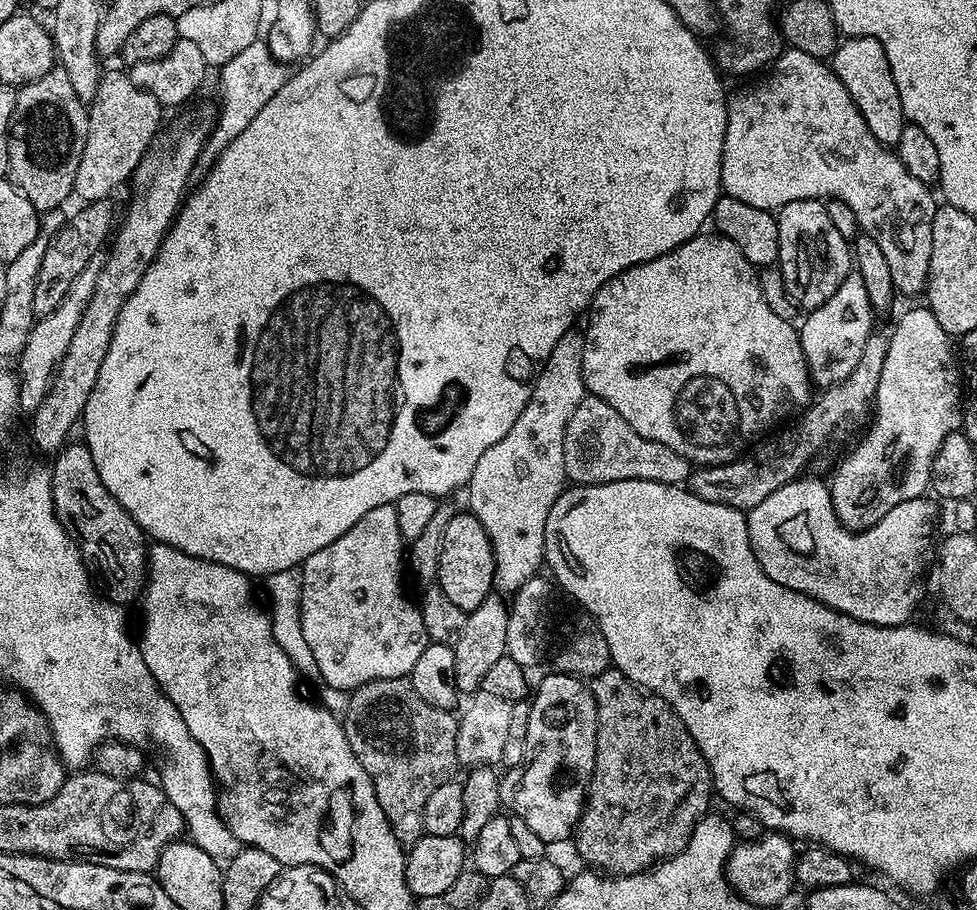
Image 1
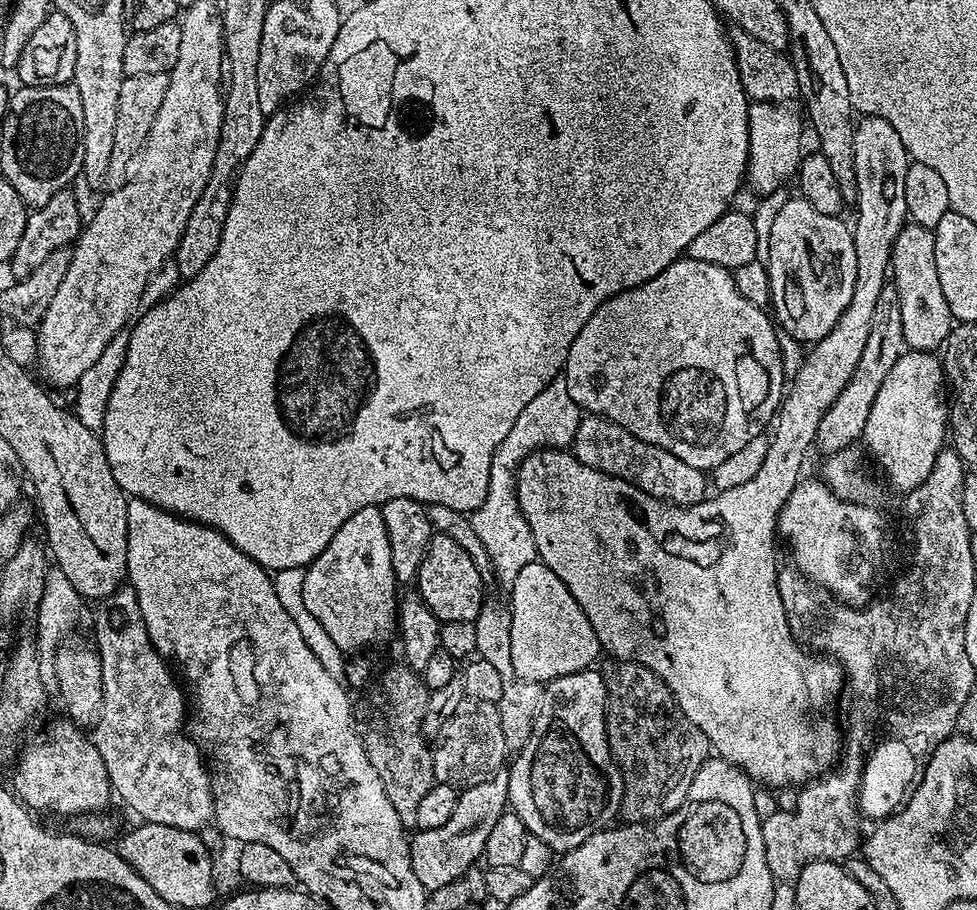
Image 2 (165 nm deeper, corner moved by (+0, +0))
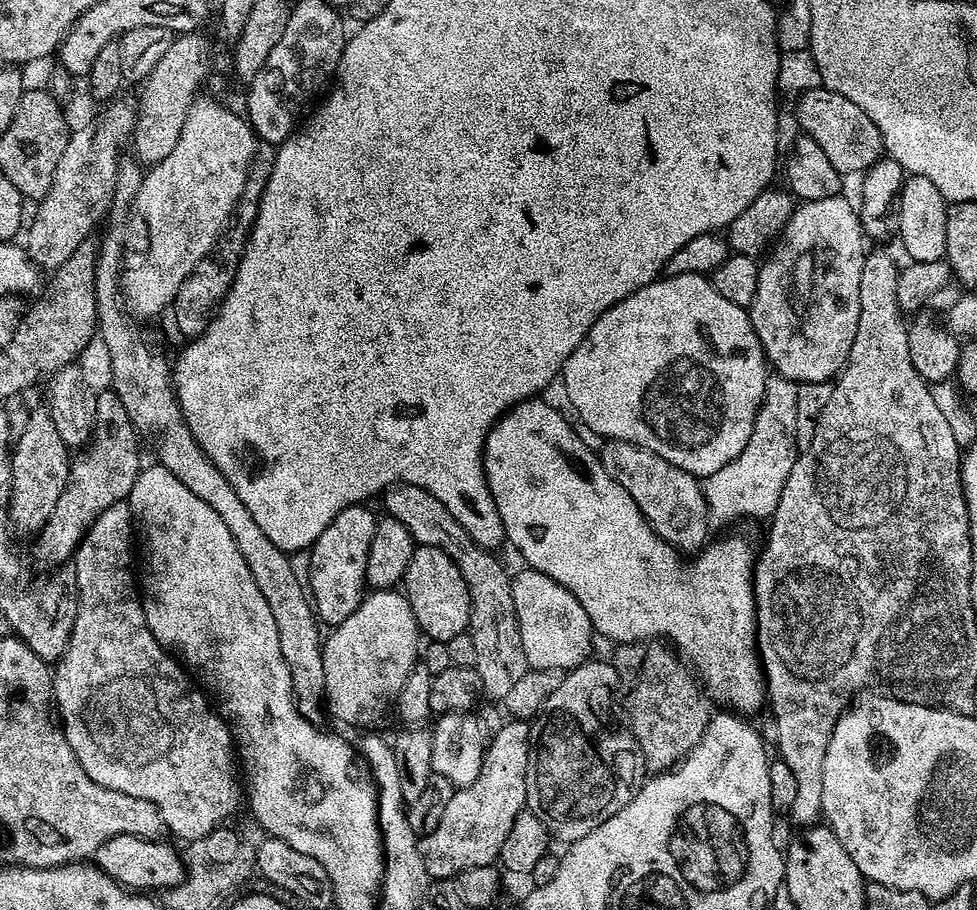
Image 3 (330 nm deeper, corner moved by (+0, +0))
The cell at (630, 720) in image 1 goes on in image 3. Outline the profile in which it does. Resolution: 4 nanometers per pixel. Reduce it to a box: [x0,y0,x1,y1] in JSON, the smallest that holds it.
[610,639,710,774]

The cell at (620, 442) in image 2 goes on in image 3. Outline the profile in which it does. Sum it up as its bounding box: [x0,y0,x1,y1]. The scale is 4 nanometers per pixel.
[598,440,710,554]

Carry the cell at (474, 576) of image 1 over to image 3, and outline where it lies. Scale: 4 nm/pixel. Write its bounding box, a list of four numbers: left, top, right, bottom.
[402,546,472,641]

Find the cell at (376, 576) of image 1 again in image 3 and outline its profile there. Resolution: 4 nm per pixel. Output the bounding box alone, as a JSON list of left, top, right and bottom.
[306,506,377,625]

